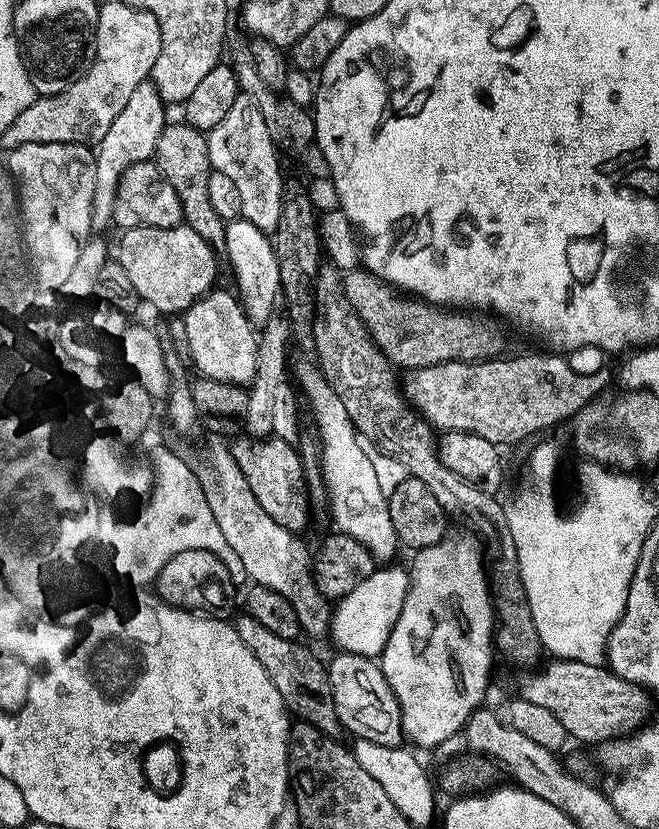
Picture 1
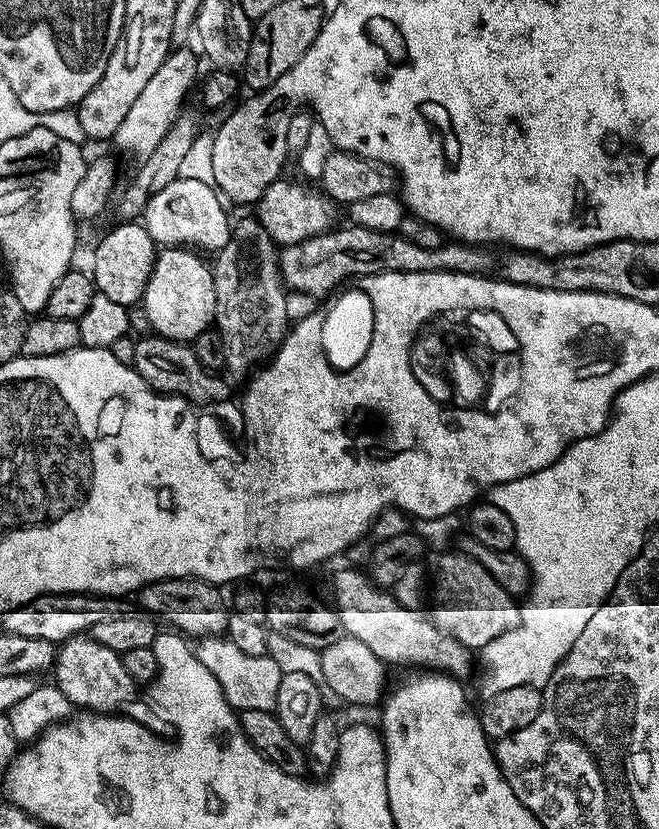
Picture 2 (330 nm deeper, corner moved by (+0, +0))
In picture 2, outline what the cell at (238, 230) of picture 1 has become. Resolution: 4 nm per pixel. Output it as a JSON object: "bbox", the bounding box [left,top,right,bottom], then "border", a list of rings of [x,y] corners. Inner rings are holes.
{"bbox":[142,177,233,250],"border":[[[180,177],[158,190],[144,207],[142,223],[144,229],[160,246],[196,246],[219,250],[225,248],[232,237],[233,221],[228,221],[228,212],[221,193],[211,184]],[[221,200],[221,201],[220,201]]]}

